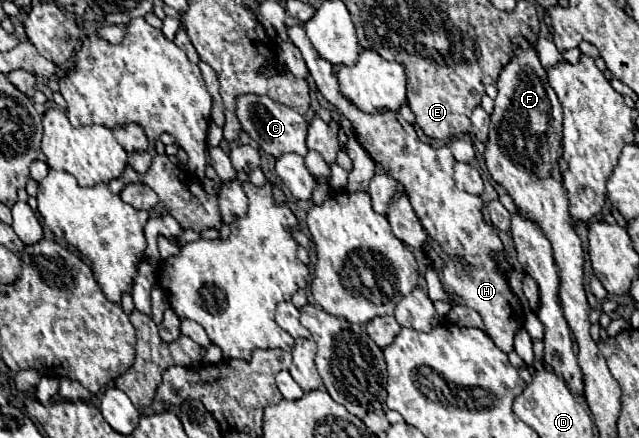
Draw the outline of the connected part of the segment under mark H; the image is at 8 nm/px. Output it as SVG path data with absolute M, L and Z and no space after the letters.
M293 24L287 28L289 40L301 50L307 68L319 88L319 92L335 104L341 114L353 124L355 136L359 144L367 150L367 154L385 166L389 176L399 180L405 186L405 192L411 200L411 206L415 210L415 216L423 230L427 232L427 242L423 246L423 252L429 260L429 266L437 270L439 280L449 294L451 304L467 306L475 312L479 312L485 332L491 336L491 340L503 350L513 350L513 336L517 330L523 328L525 312L519 298L513 294L505 272L499 268L495 252L505 254L505 246L501 238L497 236L497 230L489 226L481 216L481 198L461 192L453 184L453 166L455 158L447 146L433 148L429 144L423 144L413 126L401 120L397 112L377 112L377 114L365 114L361 112L351 100L347 100L341 90L337 76L333 72L333 66L329 62L321 62L317 54L313 54L313 46L309 46L309 38L301 24Z

